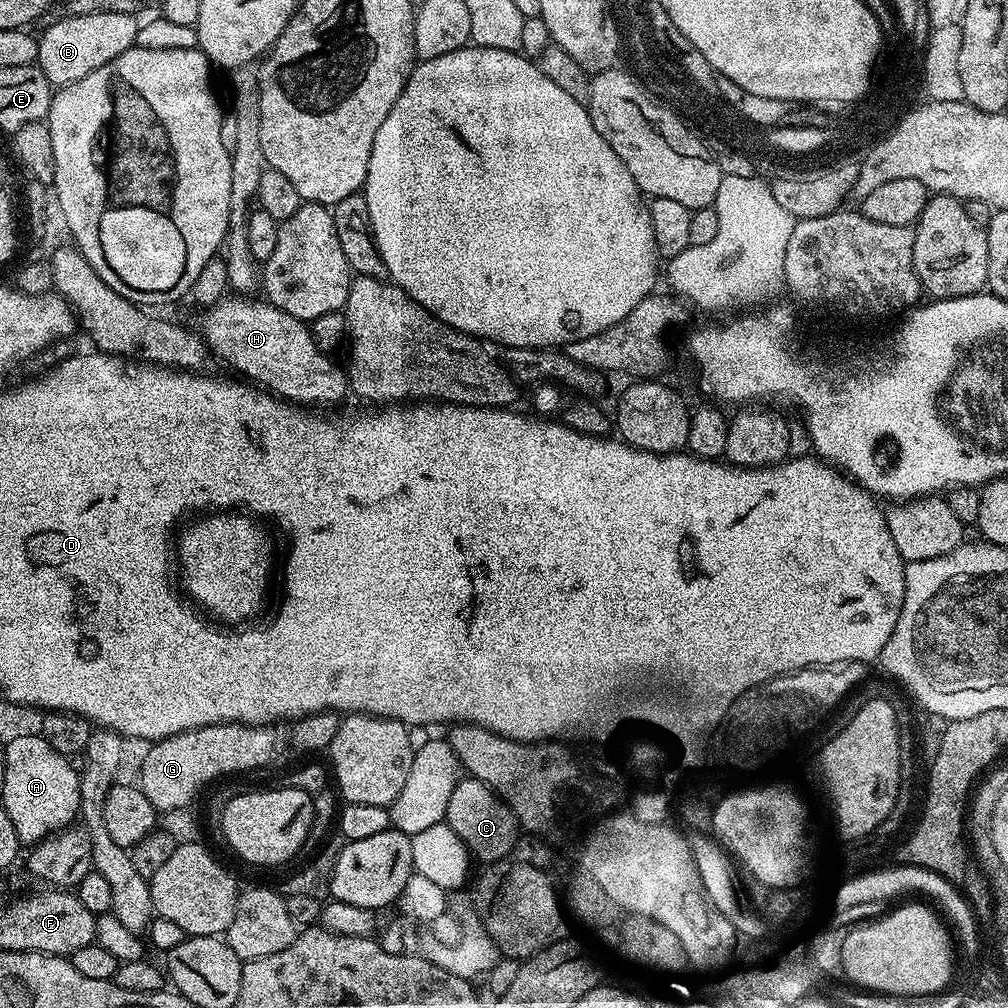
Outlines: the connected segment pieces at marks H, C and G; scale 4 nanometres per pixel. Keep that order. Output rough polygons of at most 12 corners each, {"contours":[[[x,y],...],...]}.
{"contours":[[[267,299],[203,309],[215,359],[293,404],[336,404],[347,371]],[[462,778],[444,819],[483,862],[518,843],[516,815],[480,780]],[[211,724],[155,741],[138,786],[157,812],[260,768],[279,727]]]}

